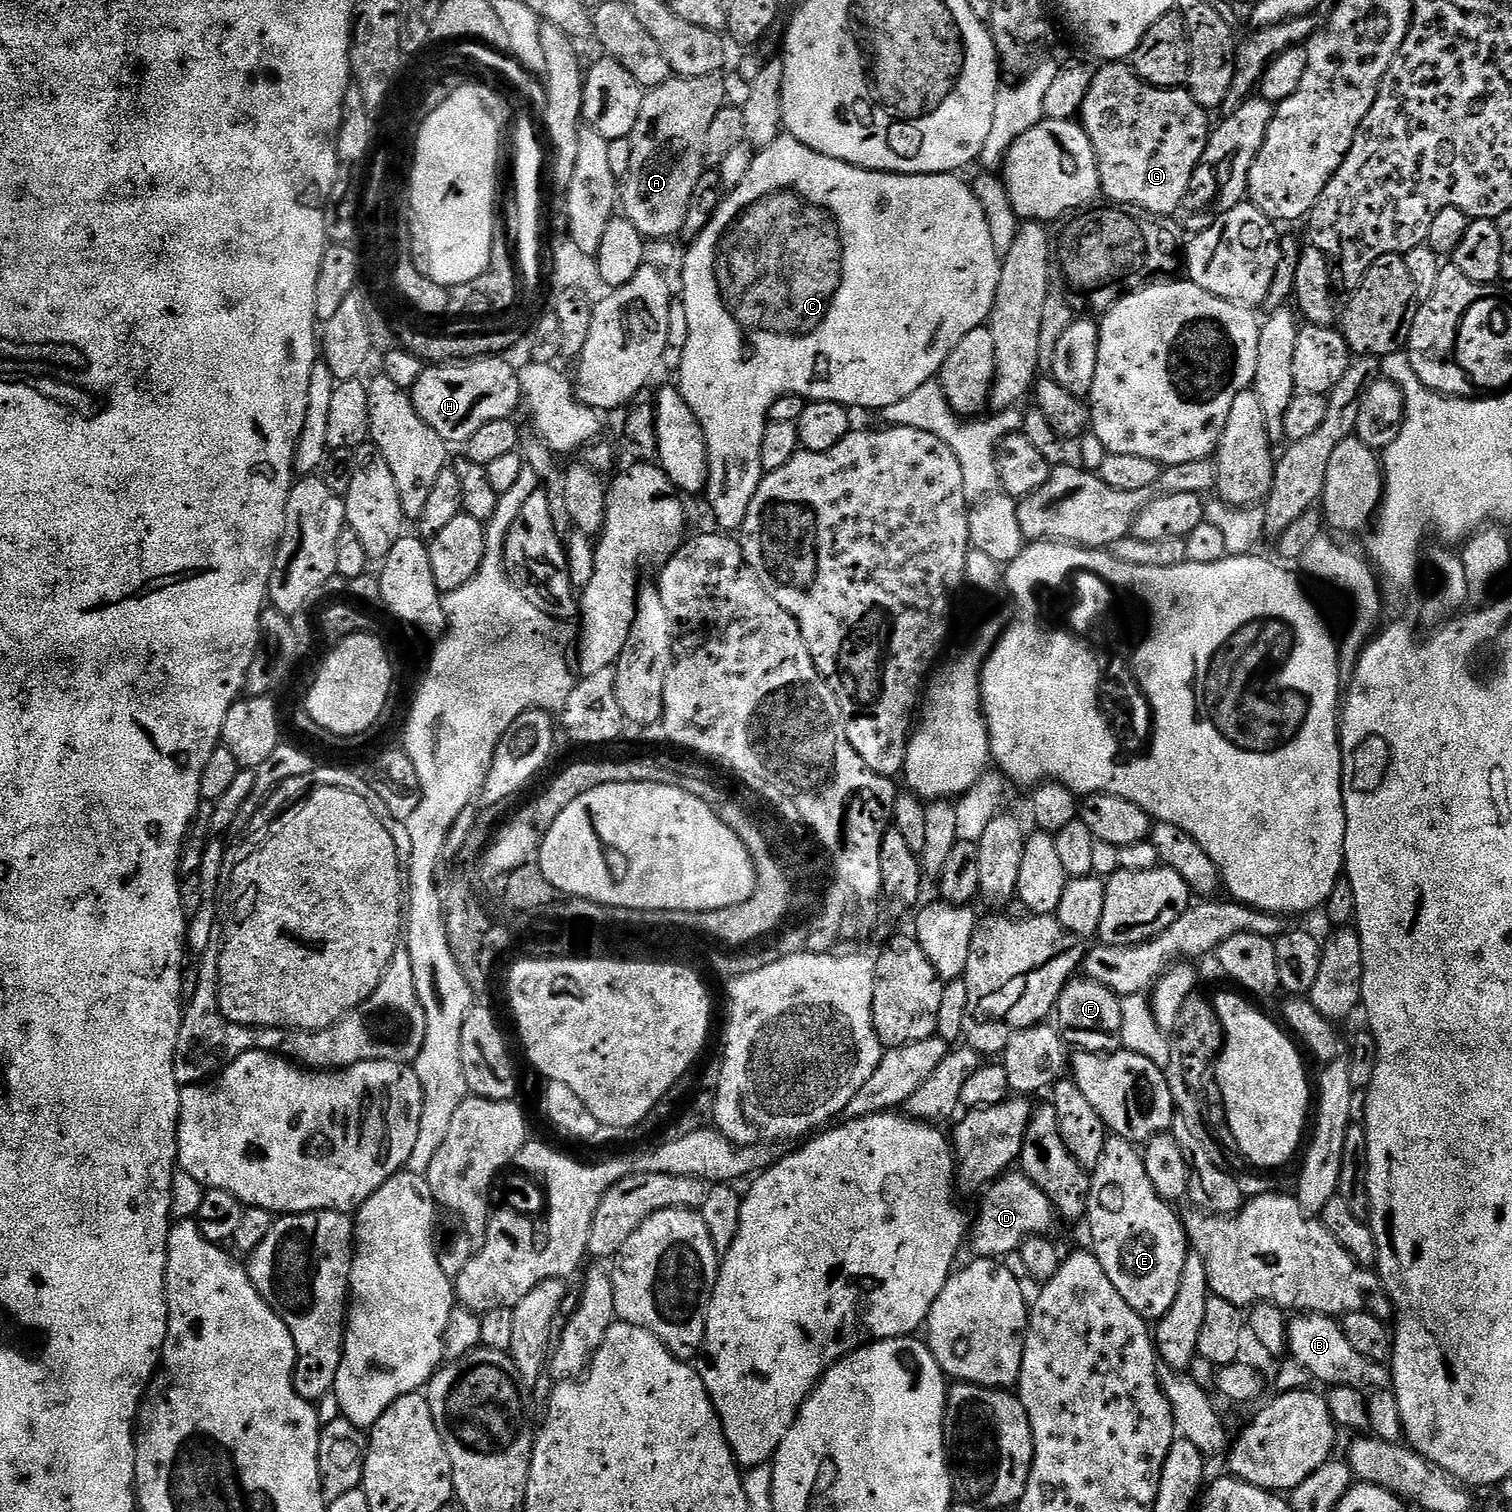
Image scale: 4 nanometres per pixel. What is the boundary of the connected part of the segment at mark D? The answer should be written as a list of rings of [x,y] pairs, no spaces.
[[[1009,1170],[987,1185],[984,1197],[980,1200],[980,1209],[976,1212],[976,1220],[970,1224],[970,1248],[976,1258],[1002,1258],[1006,1254],[1017,1251],[1020,1244],[1030,1236],[1051,1233],[1052,1223],[1057,1223],[1055,1208],[1046,1194],[1025,1172]]]

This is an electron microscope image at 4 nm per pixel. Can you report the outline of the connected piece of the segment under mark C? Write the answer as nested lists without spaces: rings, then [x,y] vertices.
[[[782,134],[774,142],[770,142],[770,146],[757,151],[754,162],[746,173],[746,178],[721,199],[718,210],[710,218],[706,230],[702,230],[702,234],[698,234],[698,238],[687,245],[688,253],[684,252],[682,256],[682,266],[684,262],[684,269],[680,272],[680,284],[684,287],[682,299],[686,308],[689,338],[686,340],[685,353],[682,354],[682,364],[678,371],[678,377],[680,377],[678,387],[682,398],[686,402],[686,406],[690,406],[694,418],[698,418],[698,422],[702,426],[702,434],[706,442],[706,454],[708,455],[706,497],[708,496],[708,504],[712,507],[712,516],[721,524],[717,524],[721,529],[738,530],[744,525],[746,510],[750,510],[750,498],[754,498],[754,490],[758,490],[760,479],[765,474],[764,467],[762,466],[762,434],[764,433],[765,426],[769,424],[768,411],[770,410],[770,406],[774,404],[778,397],[785,393],[800,395],[808,402],[814,400],[838,402],[849,410],[855,410],[855,408],[873,408],[873,410],[879,410],[886,406],[894,406],[894,402],[902,402],[902,398],[906,398],[906,394],[911,394],[914,390],[918,390],[918,386],[922,386],[922,382],[937,379],[940,375],[940,369],[943,368],[946,362],[946,358],[950,358],[954,346],[958,346],[958,342],[962,342],[962,338],[966,338],[966,334],[970,334],[970,330],[985,327],[989,323],[992,307],[994,306],[994,298],[998,294],[1002,260],[997,254],[994,254],[993,239],[990,236],[990,223],[987,222],[987,216],[983,212],[982,203],[979,202],[972,192],[971,183],[967,179],[965,181],[959,180],[960,178],[956,174],[902,176],[894,172],[872,172],[868,168],[856,168],[853,164],[835,160],[826,154],[818,154],[814,150],[810,150],[810,146],[798,142],[798,138]]]

